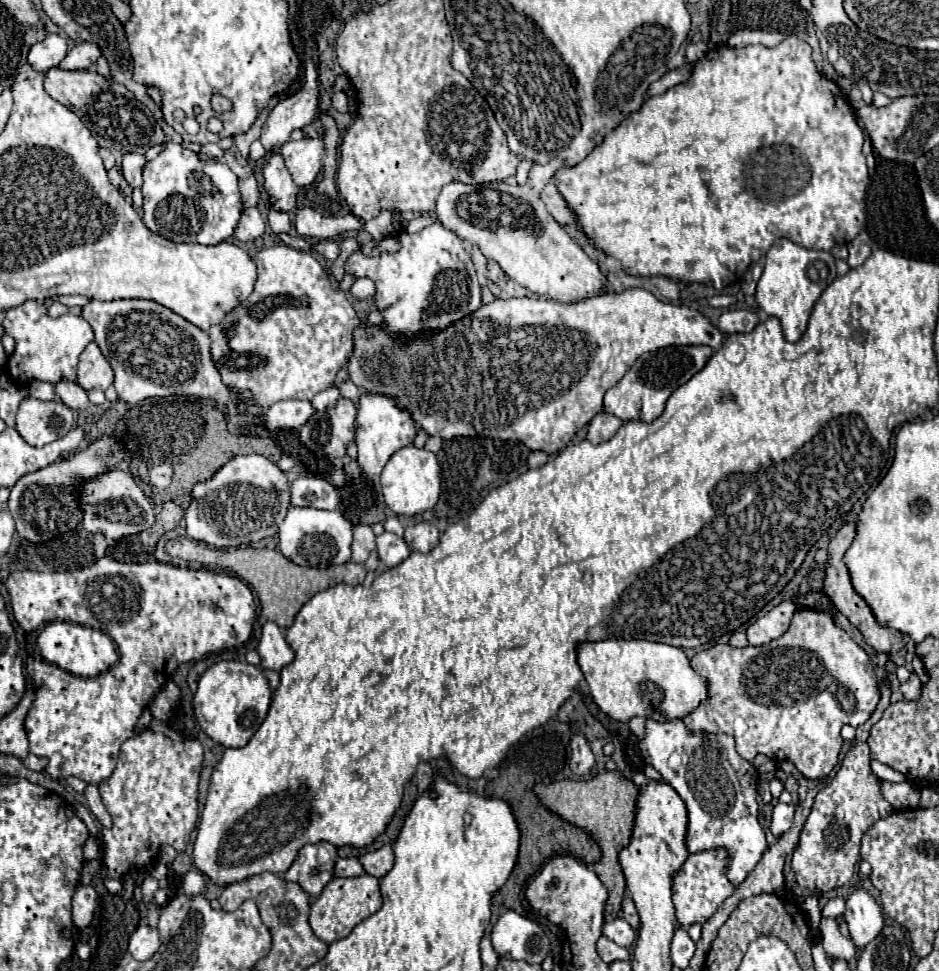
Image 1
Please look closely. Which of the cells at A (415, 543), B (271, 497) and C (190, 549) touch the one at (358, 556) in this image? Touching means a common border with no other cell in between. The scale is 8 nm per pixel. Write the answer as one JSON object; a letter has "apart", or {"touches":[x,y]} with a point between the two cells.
{"A":"apart","B":"apart","C":{"touches":[356,562]}}

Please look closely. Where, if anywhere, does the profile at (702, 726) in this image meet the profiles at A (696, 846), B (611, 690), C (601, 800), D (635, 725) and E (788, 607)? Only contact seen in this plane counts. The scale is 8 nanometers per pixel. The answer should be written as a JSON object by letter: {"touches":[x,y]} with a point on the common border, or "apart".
{"A":{"touches":[717,734]},"B":{"touches":[708,688]},"C":"apart","D":"apart","E":{"touches":[777,637]}}

